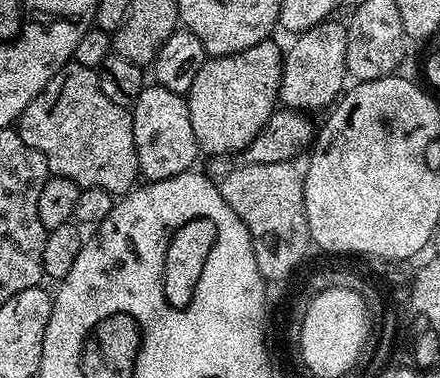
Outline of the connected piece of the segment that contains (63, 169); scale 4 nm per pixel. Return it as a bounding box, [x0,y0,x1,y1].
[17,59,140,195]

